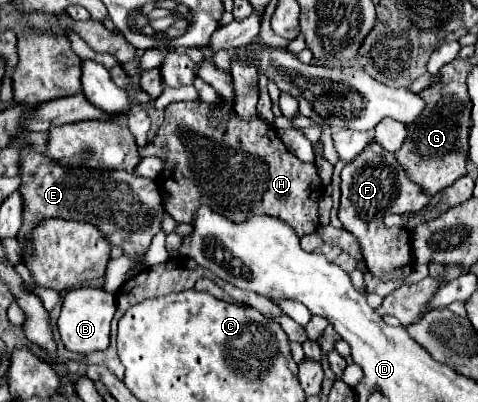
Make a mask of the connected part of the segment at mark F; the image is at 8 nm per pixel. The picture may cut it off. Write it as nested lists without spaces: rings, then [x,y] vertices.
[[[380,144],[368,146],[364,154],[342,168],[342,200],[338,218],[342,226],[352,232],[360,244],[364,264],[368,260],[368,270],[380,280],[396,280],[412,274],[412,254],[410,254],[410,232],[406,229],[387,228],[384,225],[386,214],[406,214],[420,212],[428,204],[430,196],[412,186],[394,154],[382,150]]]

